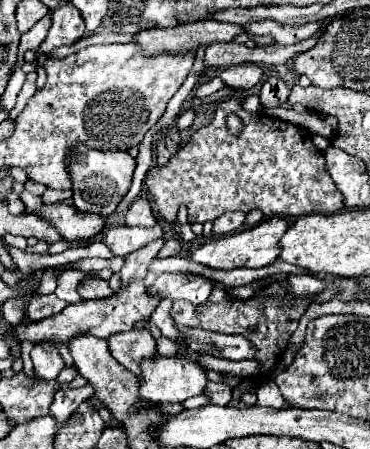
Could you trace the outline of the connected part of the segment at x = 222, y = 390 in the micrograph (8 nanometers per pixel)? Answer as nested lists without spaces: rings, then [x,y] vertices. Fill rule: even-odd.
[[[207,382],[203,394],[209,398],[211,404],[225,406],[231,402],[231,388],[225,382]]]

